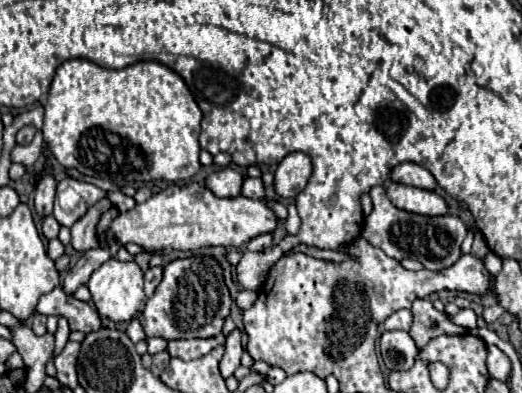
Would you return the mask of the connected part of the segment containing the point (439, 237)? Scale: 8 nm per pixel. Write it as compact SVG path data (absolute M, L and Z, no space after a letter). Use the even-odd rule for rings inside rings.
M373 186L369 196L373 200L373 212L365 218L365 228L361 232L361 236L369 244L381 248L387 256L395 260L419 260L427 270L443 270L459 260L461 244L467 236L467 226L459 216L421 216L411 214L407 210L399 210L385 196L383 186Z

